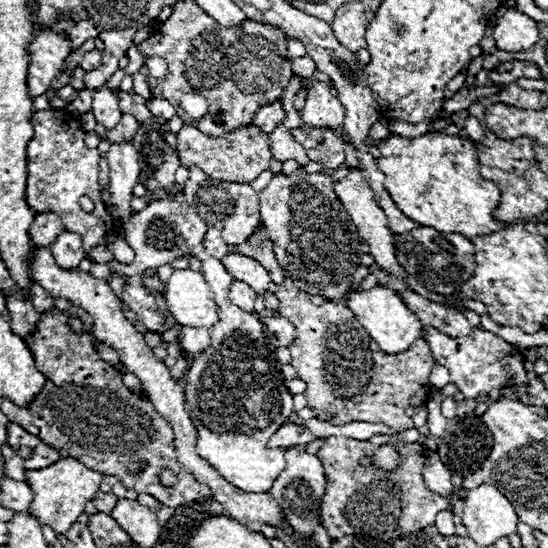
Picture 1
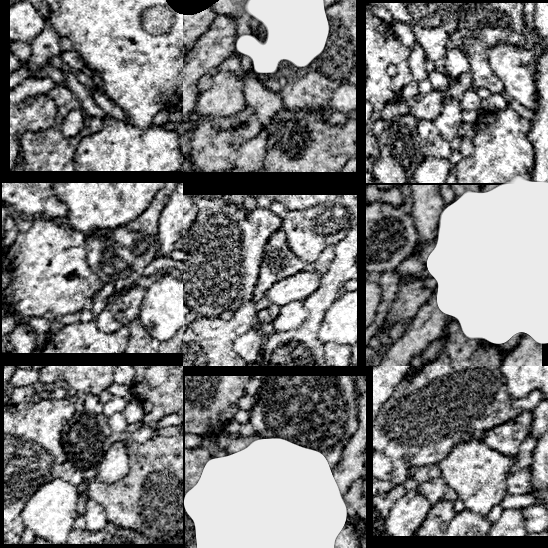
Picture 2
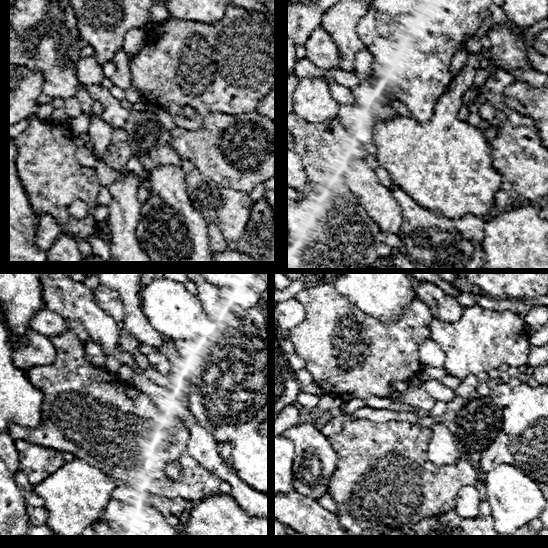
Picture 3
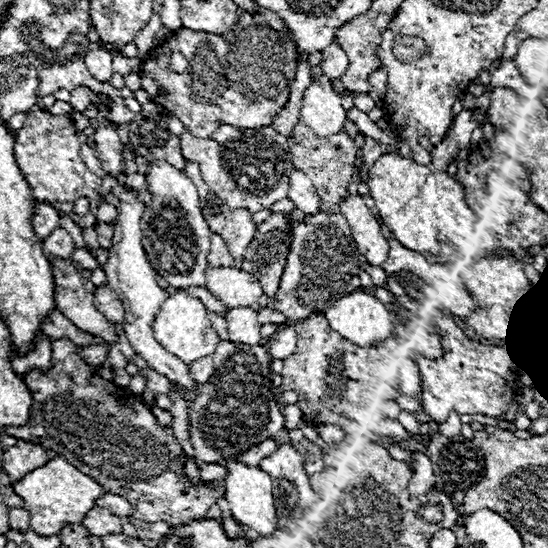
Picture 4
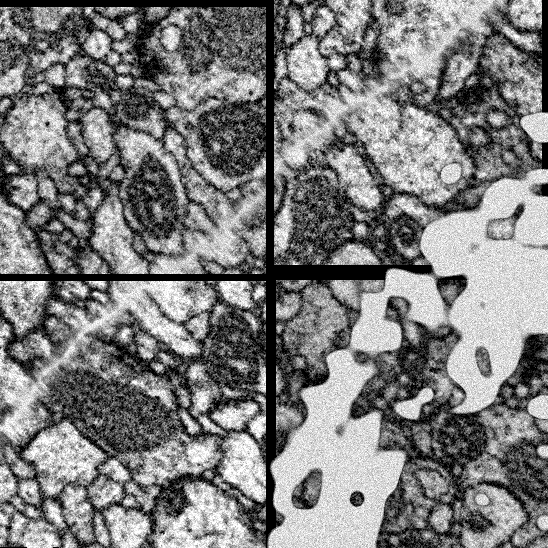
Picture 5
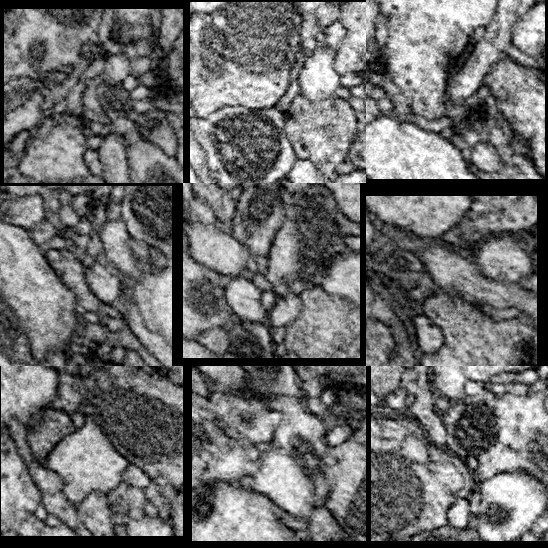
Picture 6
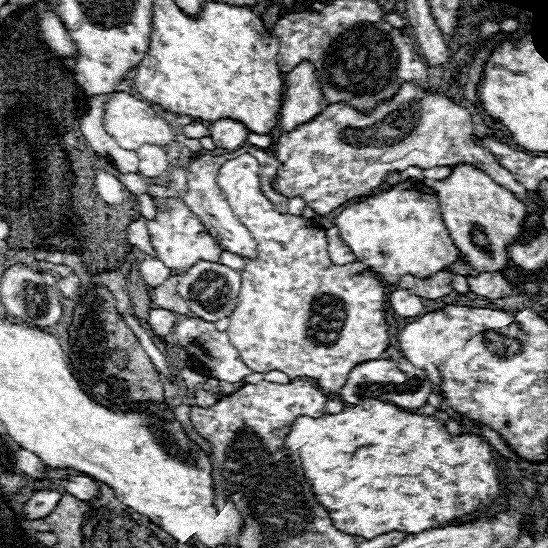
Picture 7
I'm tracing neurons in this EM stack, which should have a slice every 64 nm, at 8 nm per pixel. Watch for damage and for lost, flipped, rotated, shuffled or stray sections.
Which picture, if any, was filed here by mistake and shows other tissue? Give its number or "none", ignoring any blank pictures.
7

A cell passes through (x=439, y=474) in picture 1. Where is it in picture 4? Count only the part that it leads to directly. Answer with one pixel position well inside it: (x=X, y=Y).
(x=424, y=477)

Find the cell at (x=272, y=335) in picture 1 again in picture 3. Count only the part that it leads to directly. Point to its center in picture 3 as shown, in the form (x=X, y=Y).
(x=288, y=314)

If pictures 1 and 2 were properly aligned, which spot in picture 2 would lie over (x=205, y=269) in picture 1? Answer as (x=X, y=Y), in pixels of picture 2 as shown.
(x=334, y=288)

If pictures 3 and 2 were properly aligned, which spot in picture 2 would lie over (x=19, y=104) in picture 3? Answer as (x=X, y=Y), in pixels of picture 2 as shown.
(x=523, y=91)

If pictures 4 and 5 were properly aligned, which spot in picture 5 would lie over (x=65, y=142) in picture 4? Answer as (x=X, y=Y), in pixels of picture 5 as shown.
(x=53, y=120)

